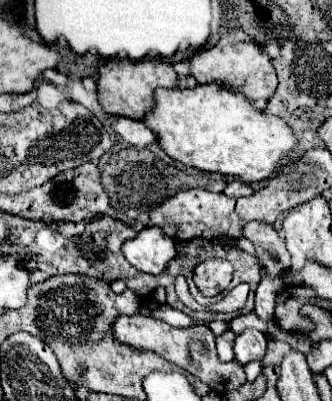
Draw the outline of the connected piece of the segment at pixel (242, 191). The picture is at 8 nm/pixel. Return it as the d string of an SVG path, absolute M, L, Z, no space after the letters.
M230 181L224 189L224 195L228 195L228 197L248 197L252 193L254 193L252 187L248 183L242 183L242 181Z

